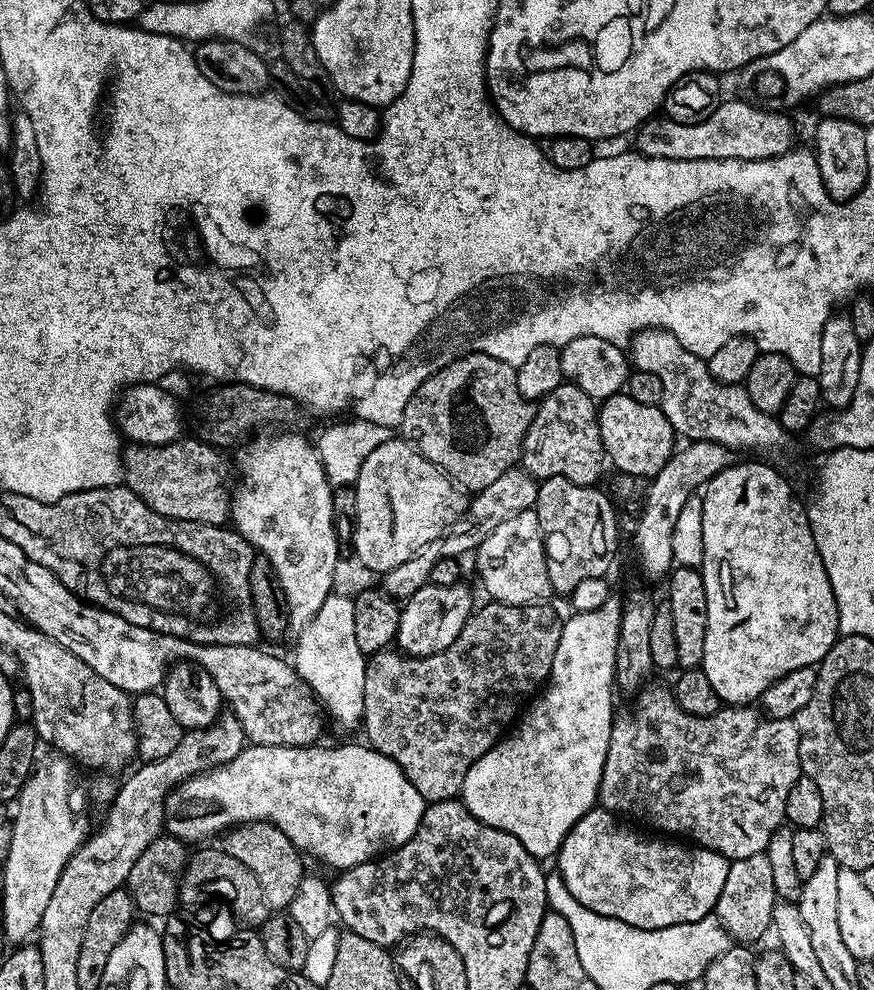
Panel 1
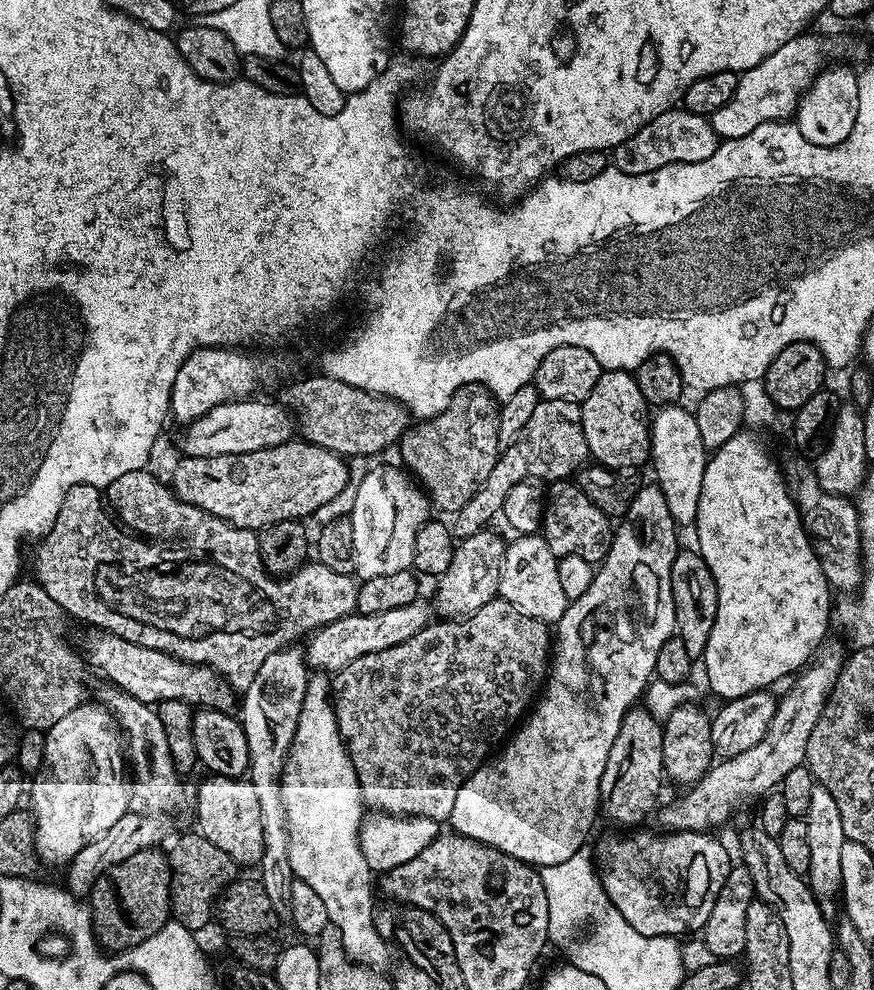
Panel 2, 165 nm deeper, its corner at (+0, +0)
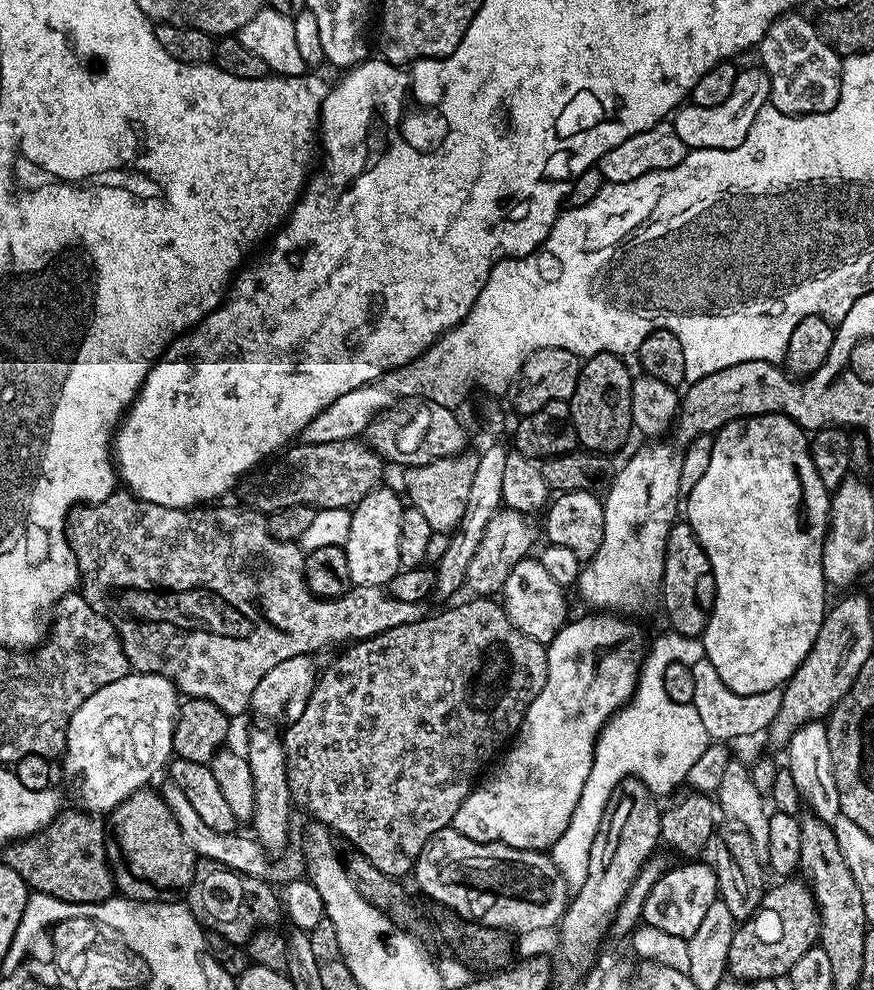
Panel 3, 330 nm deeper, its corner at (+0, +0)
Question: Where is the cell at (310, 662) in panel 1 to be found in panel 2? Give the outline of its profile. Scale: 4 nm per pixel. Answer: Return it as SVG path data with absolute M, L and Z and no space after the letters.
M316 674L309 679L306 698L302 702L302 714L298 718L298 730L294 730L288 757L284 759L284 773L280 775L280 797L288 827L288 853L293 877L306 882L306 886L310 886L322 897L328 922L338 926L342 944L350 959L358 964L384 966L380 964L388 960L389 945L376 929L374 907L372 908L374 873L366 862L360 845L360 824L366 815L366 805L360 793L360 783L352 759L348 756L348 747L336 725L327 675Z

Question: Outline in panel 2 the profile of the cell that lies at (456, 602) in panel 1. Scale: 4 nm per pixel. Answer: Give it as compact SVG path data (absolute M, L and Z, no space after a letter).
M485 530L478 534L470 534L457 543L450 567L435 581L434 608L441 617L463 618L482 610L486 602L497 599L506 540L492 531Z

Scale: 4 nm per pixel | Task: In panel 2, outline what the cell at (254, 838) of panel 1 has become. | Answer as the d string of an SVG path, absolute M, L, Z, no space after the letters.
M205 775L205 780L196 788L196 824L199 835L204 836L222 854L230 854L238 866L244 864L259 865L264 853L264 831L262 830L262 806L258 806L258 794L251 779L237 778L235 776L214 776Z

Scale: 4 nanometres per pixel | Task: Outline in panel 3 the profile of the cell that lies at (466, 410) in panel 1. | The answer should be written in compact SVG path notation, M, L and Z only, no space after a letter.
M465 450L458 456L438 458L429 464L403 469L405 492L403 495L411 507L426 517L426 522L430 522L433 532L451 534L459 529L462 514L466 514L466 501L470 499L474 470L478 470L476 456L470 453L471 451Z

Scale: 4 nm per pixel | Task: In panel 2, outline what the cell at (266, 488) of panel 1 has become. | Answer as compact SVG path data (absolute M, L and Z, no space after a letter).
M296 646L280 649L279 652L270 654L262 666L258 666L258 674L250 682L248 688L243 689L244 716L242 723L246 742L248 743L248 763L250 765L250 779L258 794L258 806L262 806L262 830L264 831L264 853L258 865L258 879L263 884L266 894L270 897L270 906L274 906L277 917L288 918L292 915L292 899L290 886L293 882L290 854L288 853L288 827L284 817L284 807L280 797L280 775L284 773L284 759L294 738L294 730L298 730L298 718L302 714L302 702L306 698L306 690L310 679L310 669L305 663L305 653Z

